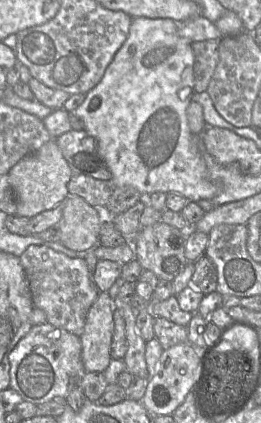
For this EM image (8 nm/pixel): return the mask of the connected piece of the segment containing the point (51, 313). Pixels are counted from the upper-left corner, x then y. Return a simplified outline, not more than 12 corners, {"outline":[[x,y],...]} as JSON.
{"outline":[[20,256],[35,308],[80,337],[100,293],[83,258]]}

